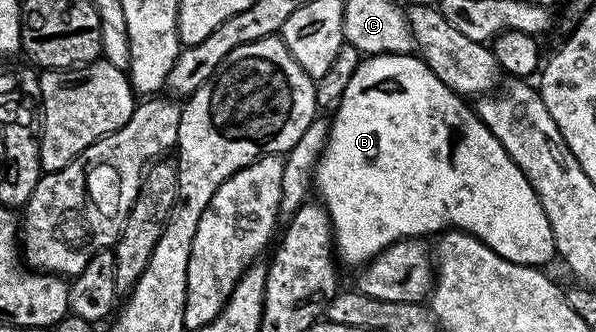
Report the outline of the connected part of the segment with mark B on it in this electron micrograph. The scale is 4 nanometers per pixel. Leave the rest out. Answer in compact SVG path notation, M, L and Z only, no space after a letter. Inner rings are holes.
M417 53L372 54L363 57L356 72L352 72L352 80L348 80L348 88L344 88L342 99L338 101L330 118L330 135L318 161L318 169L314 171L313 180L316 194L319 194L317 197L330 214L330 229L334 231L336 254L341 261L343 258L348 265L358 268L369 262L381 250L388 248L393 242L399 242L402 238L422 238L427 236L426 234L434 233L437 235L451 228L470 234L473 238L479 238L488 248L492 248L492 252L496 252L504 260L521 266L542 268L550 257L552 259L555 257L552 228L548 224L548 216L544 216L544 208L532 184L528 184L524 172L520 172L520 168L510 159L508 152L504 152L500 140L496 140L496 136L488 132L488 128L478 118L477 109L466 102L469 101L452 88L448 88L444 80L440 80L440 76L436 76L436 72L432 72L432 68L428 68L428 64L423 62Z

